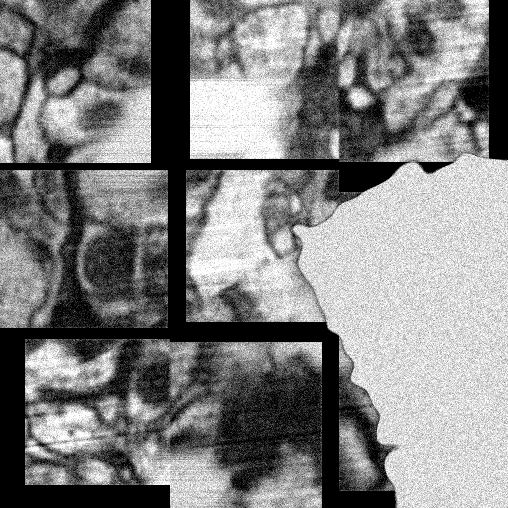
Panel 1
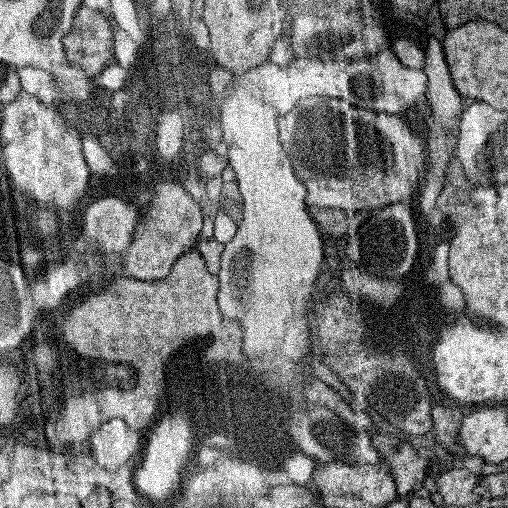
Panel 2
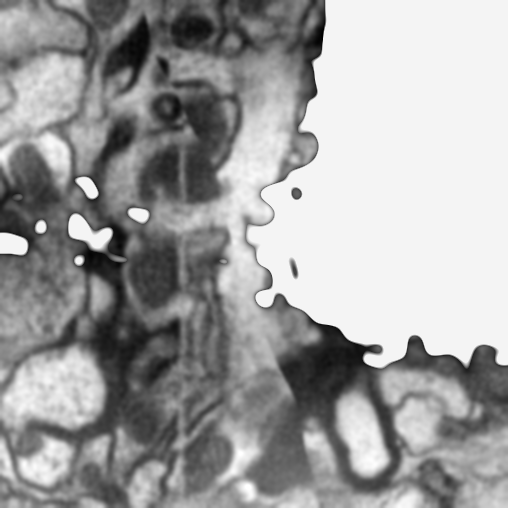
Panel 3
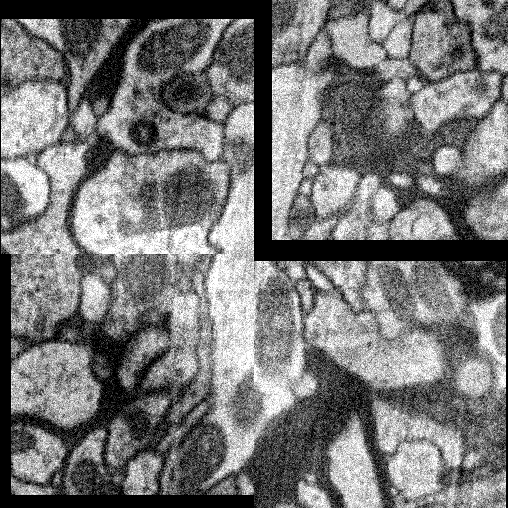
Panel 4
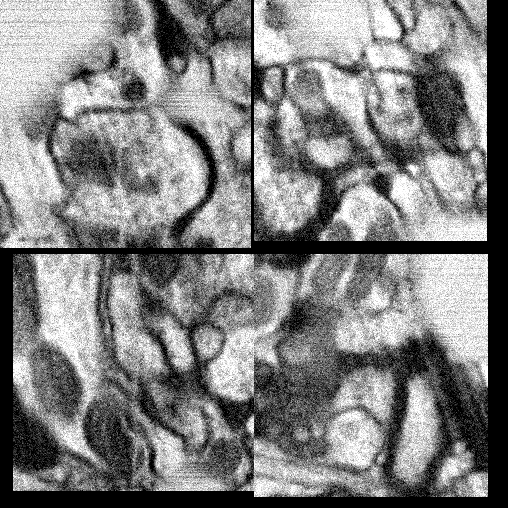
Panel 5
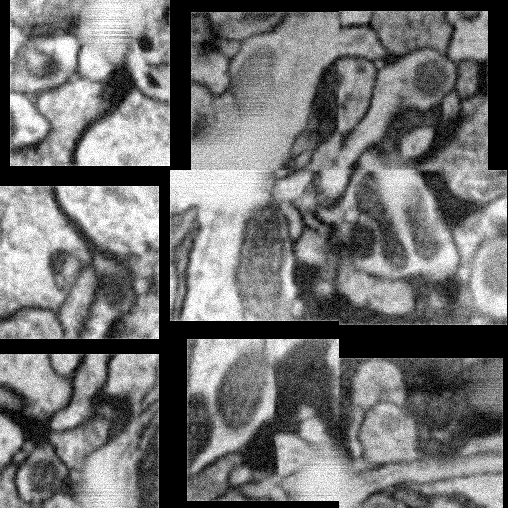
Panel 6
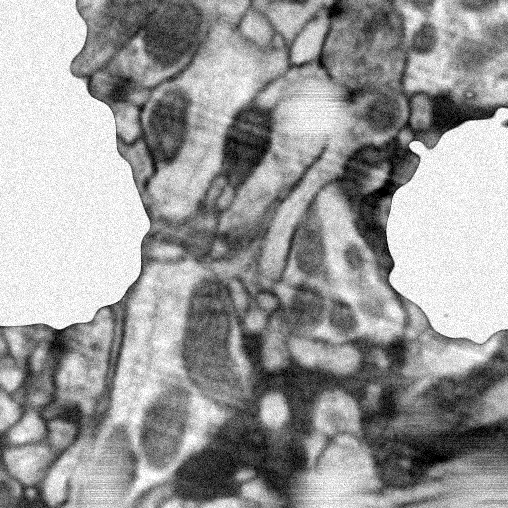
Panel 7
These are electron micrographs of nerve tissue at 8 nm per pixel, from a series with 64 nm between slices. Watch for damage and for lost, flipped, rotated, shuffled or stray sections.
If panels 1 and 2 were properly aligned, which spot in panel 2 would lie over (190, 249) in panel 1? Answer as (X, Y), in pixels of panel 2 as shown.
(320, 234)

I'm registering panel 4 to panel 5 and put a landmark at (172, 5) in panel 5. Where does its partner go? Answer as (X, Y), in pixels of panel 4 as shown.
(105, 49)

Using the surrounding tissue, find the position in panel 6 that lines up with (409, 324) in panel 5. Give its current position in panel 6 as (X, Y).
(339, 283)

